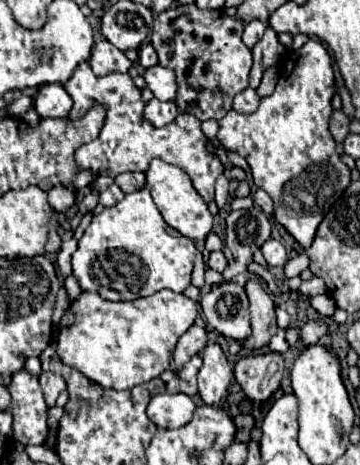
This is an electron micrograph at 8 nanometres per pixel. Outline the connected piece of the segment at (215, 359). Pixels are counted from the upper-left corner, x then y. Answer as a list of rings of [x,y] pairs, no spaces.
[[[207,344],[201,358],[203,368],[199,370],[199,396],[205,404],[217,406],[227,396],[233,370],[229,368],[227,356],[219,344]]]

